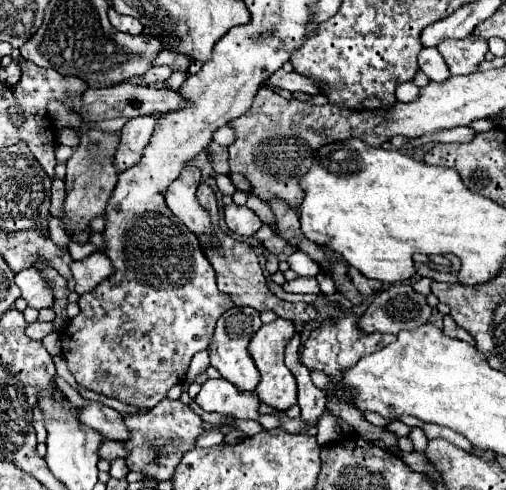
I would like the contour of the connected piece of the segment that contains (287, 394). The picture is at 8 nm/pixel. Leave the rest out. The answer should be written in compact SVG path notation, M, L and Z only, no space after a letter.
M276 318L270 324L262 324L260 330L252 336L250 346L248 346L250 356L252 356L252 360L260 372L260 382L256 386L256 394L264 404L268 404L276 410L288 410L290 406L296 404L296 380L284 364L284 348L286 348L286 344L294 332L296 330L294 330L294 324L290 320Z

